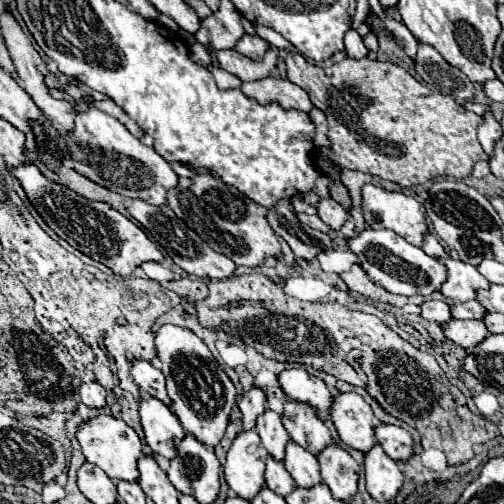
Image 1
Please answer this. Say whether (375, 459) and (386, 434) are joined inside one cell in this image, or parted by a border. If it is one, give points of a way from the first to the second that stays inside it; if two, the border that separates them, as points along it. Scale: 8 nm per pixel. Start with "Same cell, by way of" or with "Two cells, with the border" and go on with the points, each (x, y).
Two cells, with the border (378, 444), (381, 445), (381, 447), (383, 447), (385, 453), (391, 459), (393, 459), (393, 461), (401, 463), (402, 465)

